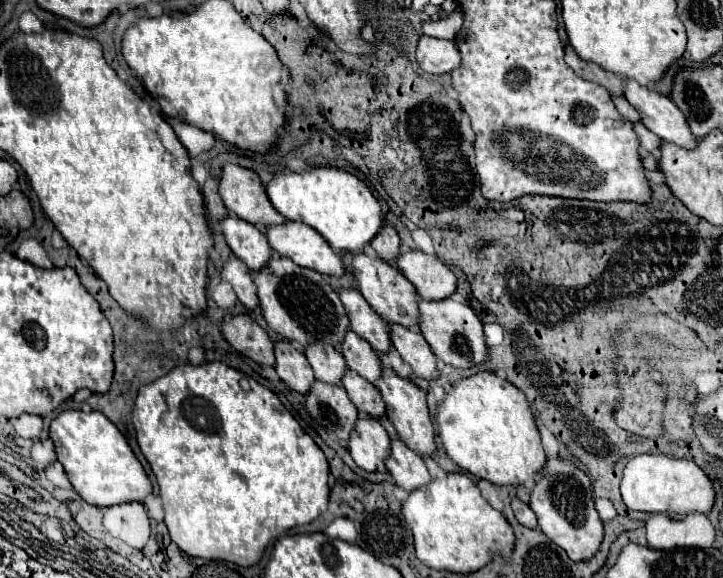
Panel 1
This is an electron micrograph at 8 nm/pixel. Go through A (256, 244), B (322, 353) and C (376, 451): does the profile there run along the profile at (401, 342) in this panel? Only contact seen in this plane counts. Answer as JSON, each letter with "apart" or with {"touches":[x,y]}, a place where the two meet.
{"A":"apart","B":"apart","C":"apart"}

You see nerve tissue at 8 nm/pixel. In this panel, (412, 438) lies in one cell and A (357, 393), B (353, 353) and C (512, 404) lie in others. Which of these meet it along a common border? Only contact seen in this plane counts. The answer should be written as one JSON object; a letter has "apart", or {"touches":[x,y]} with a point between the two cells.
{"A":{"touches":[381,396]},"B":{"touches":[380,373]},"C":{"touches":[435,431]}}

